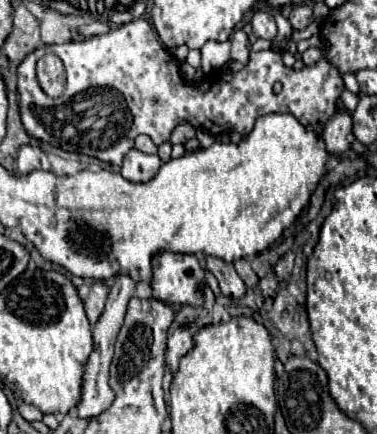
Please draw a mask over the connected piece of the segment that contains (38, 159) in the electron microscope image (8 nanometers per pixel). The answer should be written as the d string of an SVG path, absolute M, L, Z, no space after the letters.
M22 145L20 153L18 153L18 161L16 161L16 175L28 175L36 169L50 171L50 163L48 163L46 153L40 147Z

